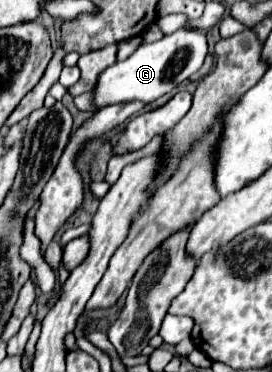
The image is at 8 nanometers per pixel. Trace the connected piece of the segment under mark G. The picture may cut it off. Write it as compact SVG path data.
M179 30L169 36L163 36L157 42L141 44L127 60L115 62L105 72L99 74L97 84L93 88L91 106L103 108L109 104L125 104L139 100L143 104L151 104L163 94L177 88L183 80L195 74L207 56L207 38L195 30Z

